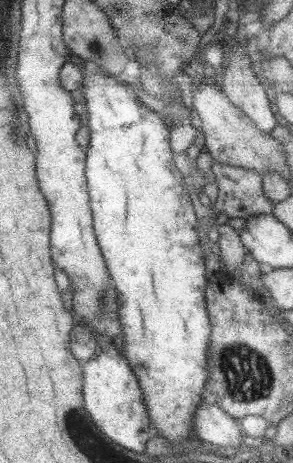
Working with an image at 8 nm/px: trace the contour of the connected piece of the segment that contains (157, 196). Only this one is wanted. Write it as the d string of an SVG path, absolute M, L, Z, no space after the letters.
M101 71L90 76L83 77L80 83L80 93L84 101L85 111L87 112L87 127L89 130L89 139L86 145L86 160L84 163L84 176L86 177L86 186L88 187L89 203L92 211L92 225L95 238L99 245L100 253L104 259L105 267L108 270L109 277L114 283L115 293L117 293L119 321L122 325L122 355L127 361L133 375L142 391L143 401L148 411L148 419L153 427L157 429L160 437L166 439L171 444L180 444L187 439L187 431L192 430L192 413L201 401L204 383L209 377L207 372L206 347L208 346L208 335L210 334L210 323L207 308L205 308L206 278L205 278L205 259L202 245L199 245L199 239L195 231L197 219L193 213L190 190L183 174L175 168L171 158L171 149L169 148L169 128L167 121L159 118L157 112L153 112L138 100L133 87L114 76L107 75Z

